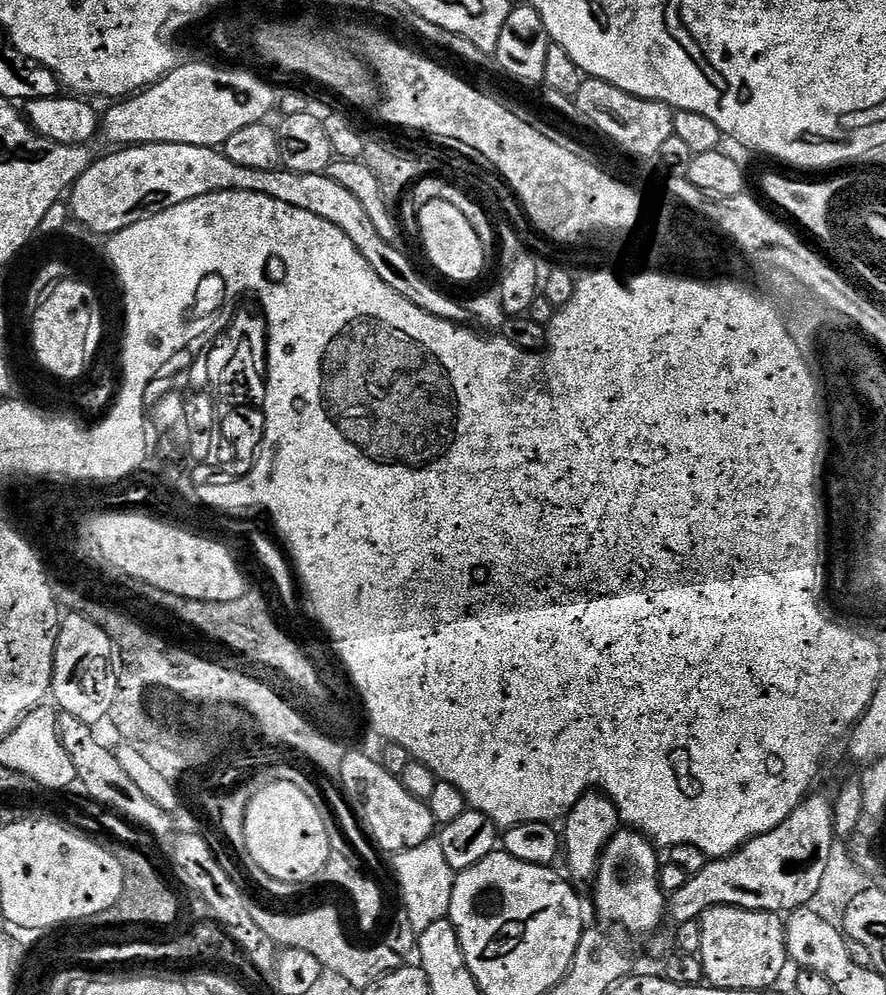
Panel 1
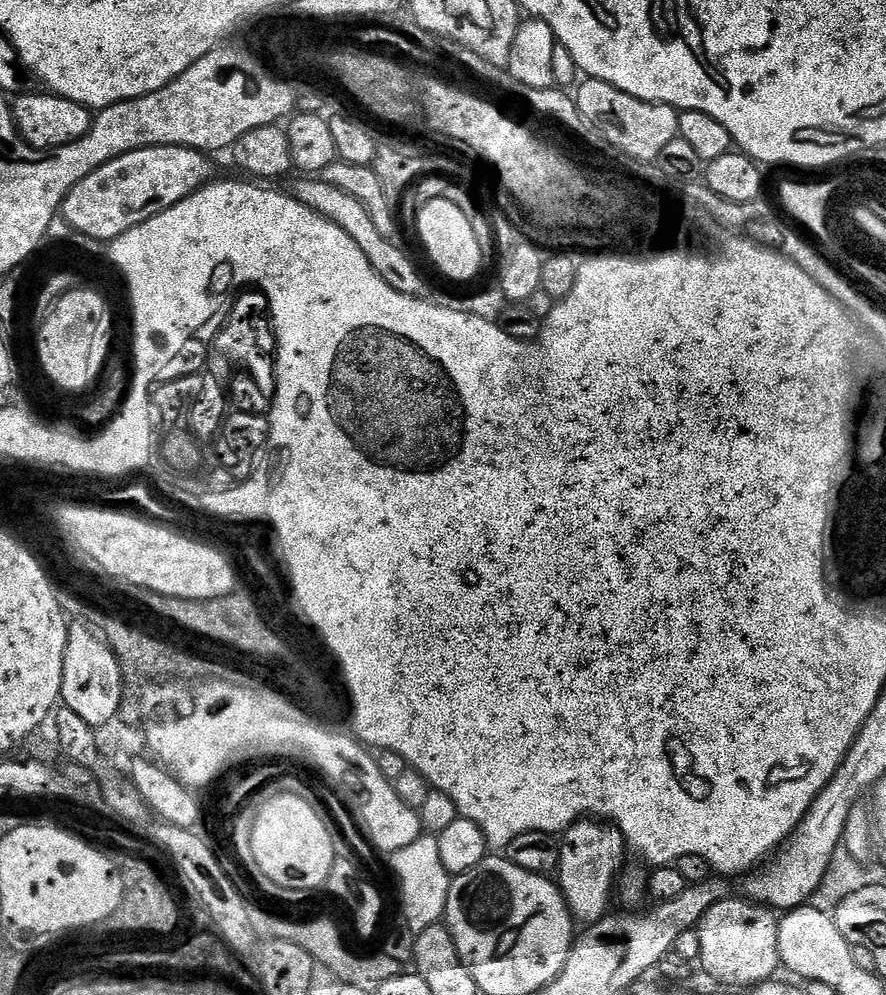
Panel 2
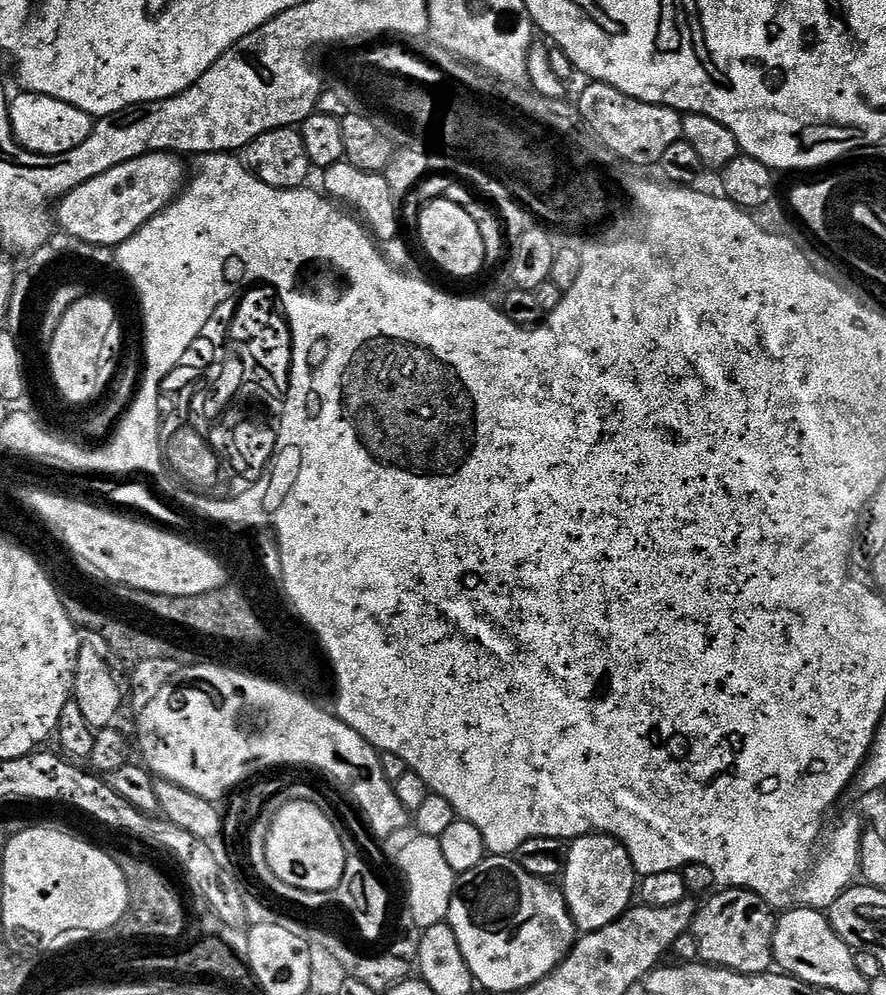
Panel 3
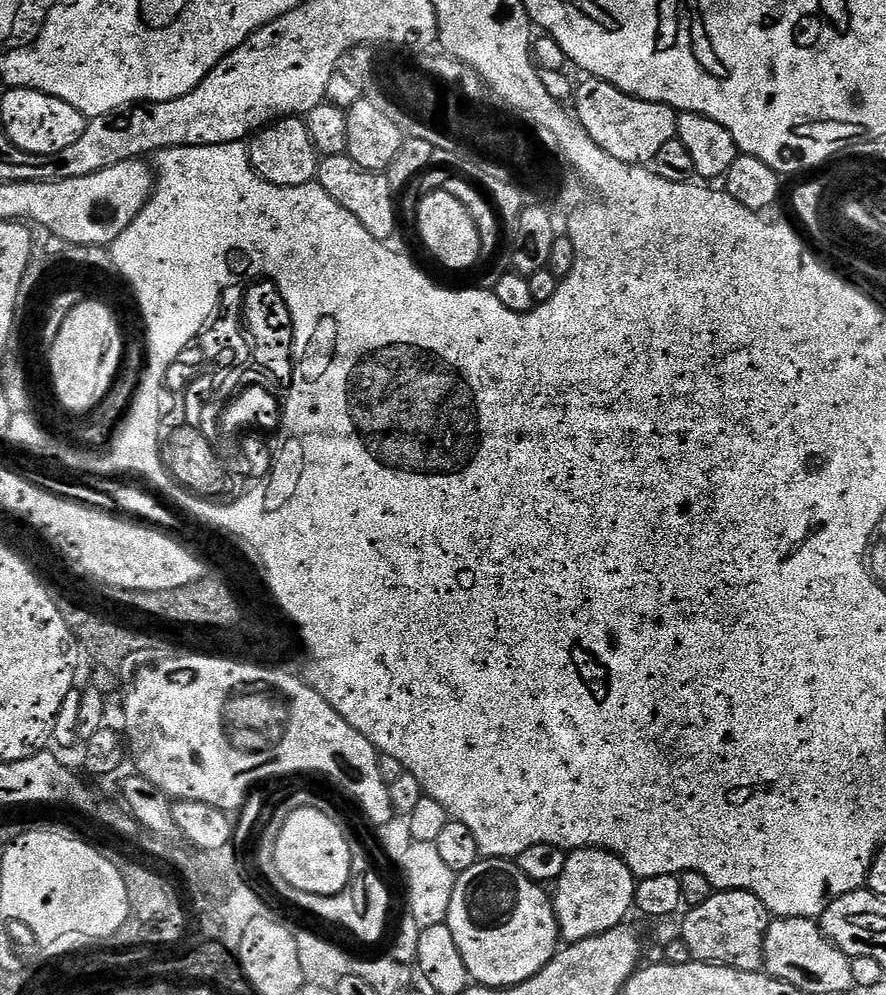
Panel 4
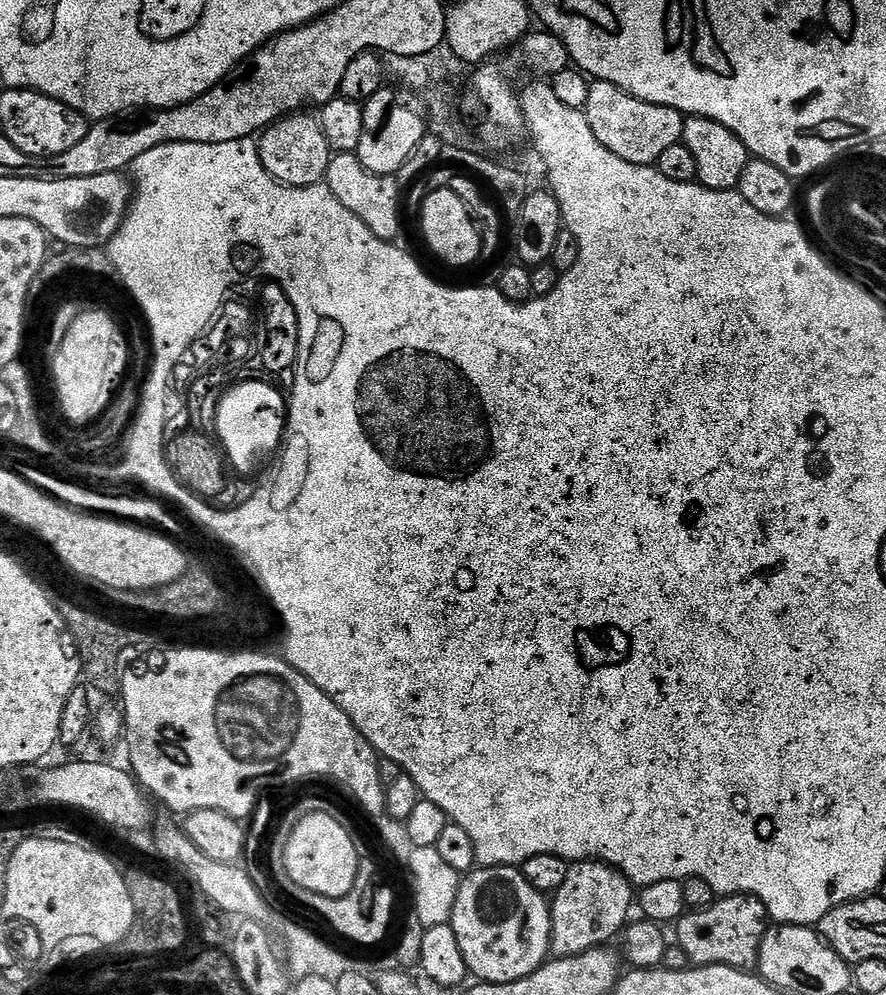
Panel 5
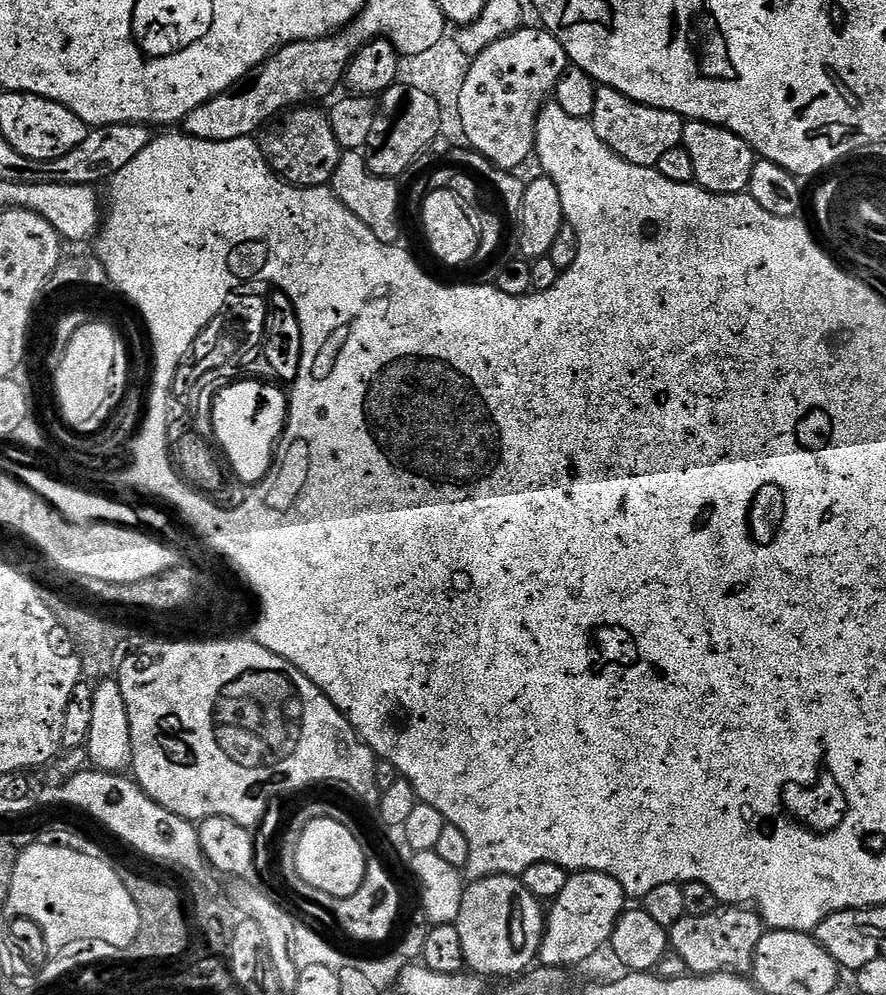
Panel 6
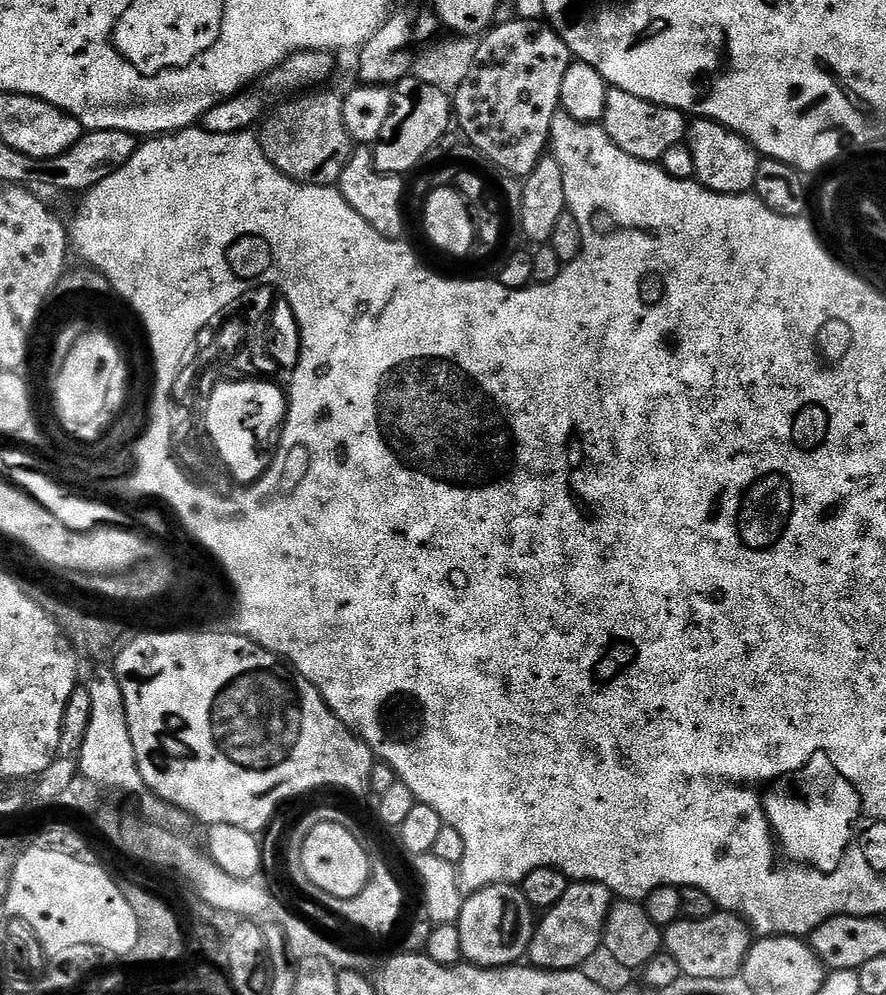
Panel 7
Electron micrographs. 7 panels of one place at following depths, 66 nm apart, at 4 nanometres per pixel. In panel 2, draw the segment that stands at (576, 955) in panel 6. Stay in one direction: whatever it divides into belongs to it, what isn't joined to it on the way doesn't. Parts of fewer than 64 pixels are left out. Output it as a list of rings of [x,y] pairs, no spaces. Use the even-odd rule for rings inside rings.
[[[599,818],[577,820],[559,837],[560,866],[558,883],[564,893],[564,901],[577,921],[584,920],[585,925],[596,923],[609,915],[614,900],[614,889],[621,875],[620,866],[626,853],[624,835],[615,824],[609,824]]]

